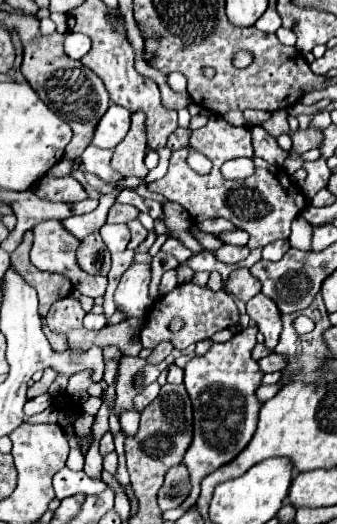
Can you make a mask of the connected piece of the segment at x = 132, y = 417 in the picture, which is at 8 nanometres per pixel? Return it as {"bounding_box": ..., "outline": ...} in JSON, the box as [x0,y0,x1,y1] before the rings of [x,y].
{"bounding_box":[120,412,140,436],"outline":[[[124,412],[120,416],[120,426],[126,436],[132,436],[134,432],[138,432],[138,420],[140,420],[138,412]]]}

